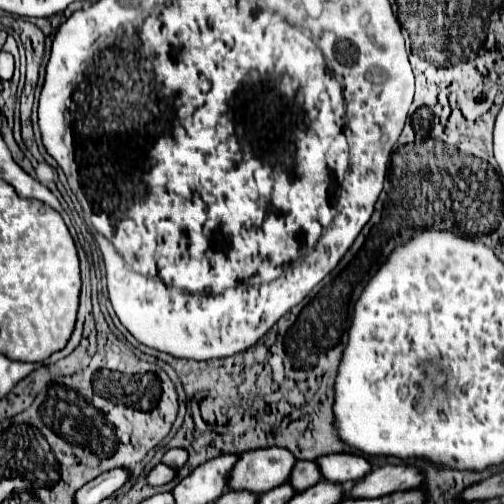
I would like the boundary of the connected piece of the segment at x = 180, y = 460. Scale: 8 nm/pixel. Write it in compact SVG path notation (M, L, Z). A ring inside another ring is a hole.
M171 448L165 452L163 462L173 468L181 468L187 462L187 450L185 448Z

